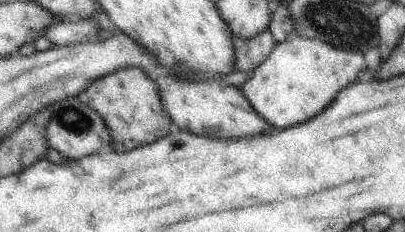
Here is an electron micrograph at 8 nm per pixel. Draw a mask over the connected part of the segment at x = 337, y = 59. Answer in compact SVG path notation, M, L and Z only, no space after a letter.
M289 36L283 42L277 43L272 53L255 70L253 77L243 86L243 94L251 103L251 106L273 128L291 128L291 124L301 124L311 118L315 118L331 100L335 100L335 94L341 88L347 88L353 84L365 70L367 62L361 51L351 52L327 44L319 39L307 37Z

